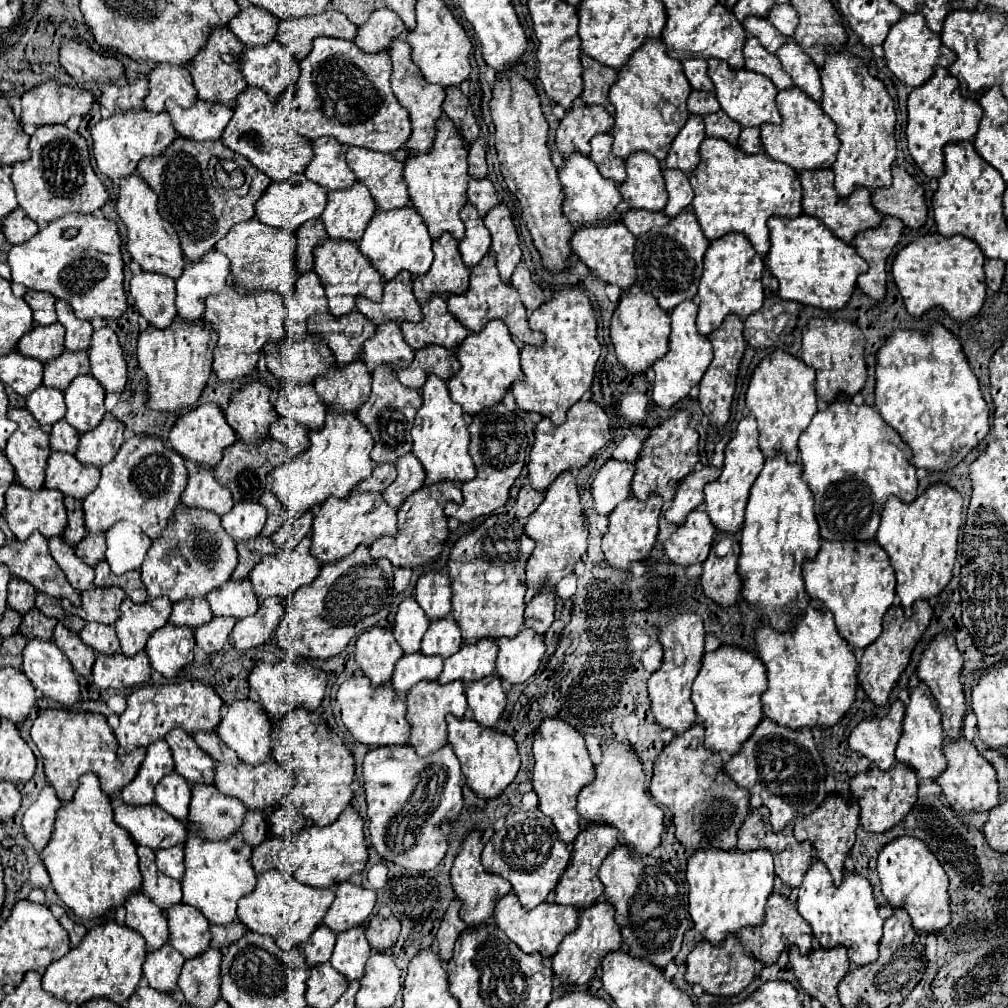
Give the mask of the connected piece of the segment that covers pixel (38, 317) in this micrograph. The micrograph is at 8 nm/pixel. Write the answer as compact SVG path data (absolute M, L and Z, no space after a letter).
M27 290L25 302L33 308L33 318L37 324L53 324L55 316L55 296L49 292L31 292Z

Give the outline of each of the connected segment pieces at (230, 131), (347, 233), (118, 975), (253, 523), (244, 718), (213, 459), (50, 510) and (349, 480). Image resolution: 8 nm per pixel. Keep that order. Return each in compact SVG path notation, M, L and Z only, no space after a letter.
M247 86L247 90L239 94L239 100L235 100L233 118L227 124L221 142L233 152L245 156L271 180L287 180L295 172L303 172L309 160L313 158L313 150L311 144L307 144L307 140L303 140L299 134L295 136L295 132L291 136L283 134L283 128L275 114L275 106L271 104L269 96L257 86Z
M355 182L347 192L327 194L327 208L323 210L321 220L331 238L359 242L373 210L375 200L371 200L367 186L363 182Z
M109 920L93 926L79 946L71 948L63 958L47 966L43 974L43 988L53 996L63 998L65 1002L83 1004L91 998L109 998L115 1004L125 1004L137 990L143 976L141 966L145 954L147 948L137 932L131 932L131 928L127 928L125 924Z
M239 502L223 516L223 528L237 540L255 538L267 520L267 508L261 502Z
M241 698L241 700L235 700L227 714L221 718L219 726L217 726L217 734L223 738L223 742L227 746L231 746L237 756L251 764L251 766L257 766L261 762L265 762L271 754L271 746L273 746L273 736L271 736L271 722L269 722L269 716L265 712L265 708L261 706L261 702L257 700L251 700L251 698Z
M203 404L193 408L191 412L177 418L175 426L169 434L169 444L175 452L179 452L185 458L191 458L197 466L217 466L221 460L221 452L237 440L235 432L231 432L231 426L225 420L223 410L217 404Z
M13 482L7 492L5 492L5 518L7 524L11 528L11 532L17 536L17 540L27 540L31 536L31 532L39 530L43 536L51 538L63 532L63 528L67 526L67 508L63 502L63 494L55 492L53 488L43 486L39 492L31 492L29 488L23 488L23 484Z
M325 412L323 428L309 432L309 448L299 456L283 462L269 476L271 490L279 496L283 506L293 510L295 514L303 514L311 510L315 504L325 502L329 496L345 498L349 490L363 478L371 476L373 460L369 452L373 448L371 432L367 432L365 424L353 412Z

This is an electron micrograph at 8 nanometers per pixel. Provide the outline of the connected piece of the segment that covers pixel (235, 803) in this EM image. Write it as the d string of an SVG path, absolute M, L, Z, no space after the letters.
M195 784L191 794L187 820L195 824L201 836L221 840L241 828L245 808L239 800L223 796L213 784Z

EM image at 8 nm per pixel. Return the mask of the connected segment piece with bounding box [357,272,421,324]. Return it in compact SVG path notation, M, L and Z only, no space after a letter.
M399 272L395 280L387 280L379 302L357 300L357 310L363 312L367 318L371 318L375 324L381 324L385 320L419 322L421 306L411 290L411 274Z

